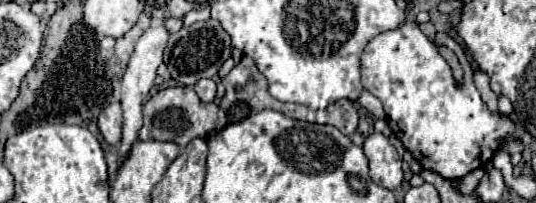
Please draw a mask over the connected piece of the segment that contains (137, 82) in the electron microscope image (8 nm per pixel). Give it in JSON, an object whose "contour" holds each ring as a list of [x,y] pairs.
{"contour":[[[155,24],[151,28],[147,28],[143,32],[143,36],[139,38],[139,42],[135,44],[135,50],[131,54],[131,60],[127,64],[127,70],[123,74],[123,80],[121,80],[121,106],[123,106],[123,138],[121,138],[121,148],[117,152],[119,156],[119,162],[127,156],[129,148],[133,146],[133,142],[137,142],[137,130],[141,128],[143,124],[143,116],[141,116],[141,108],[143,104],[149,100],[149,90],[153,86],[153,80],[157,76],[157,68],[161,66],[163,62],[163,50],[167,46],[167,38],[169,38],[169,32],[163,24]]]}

